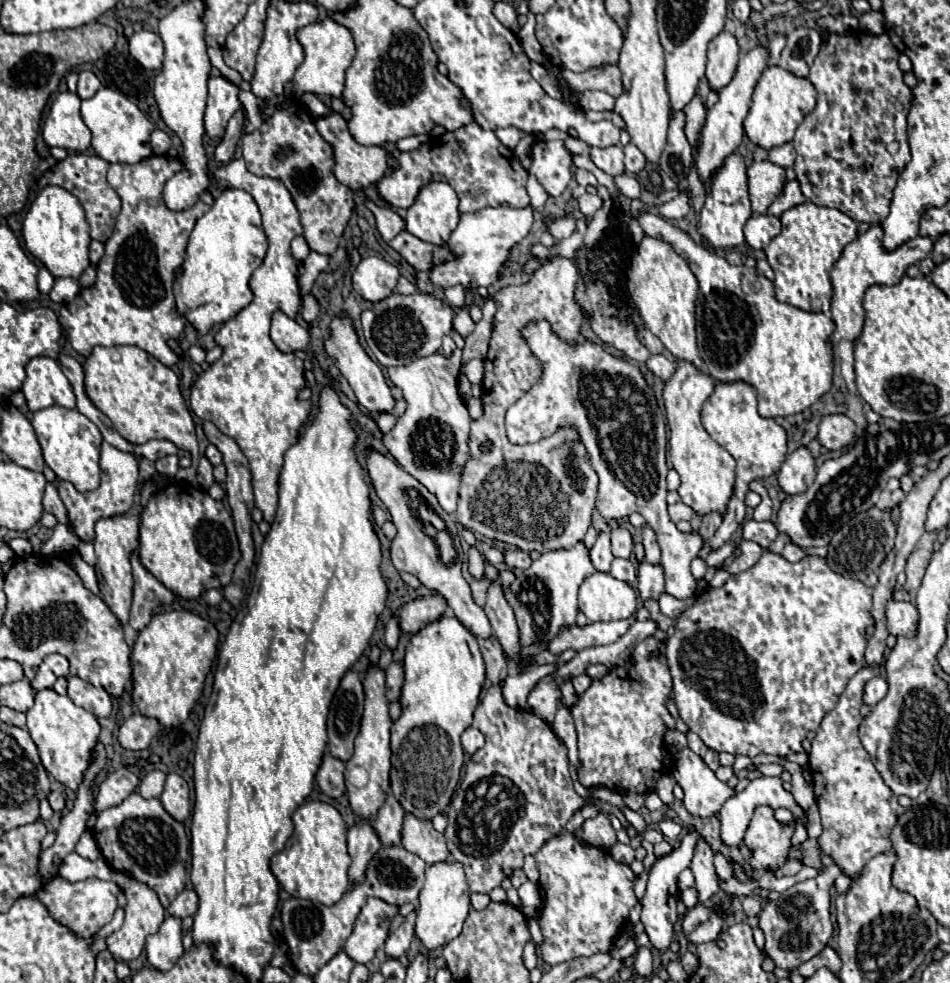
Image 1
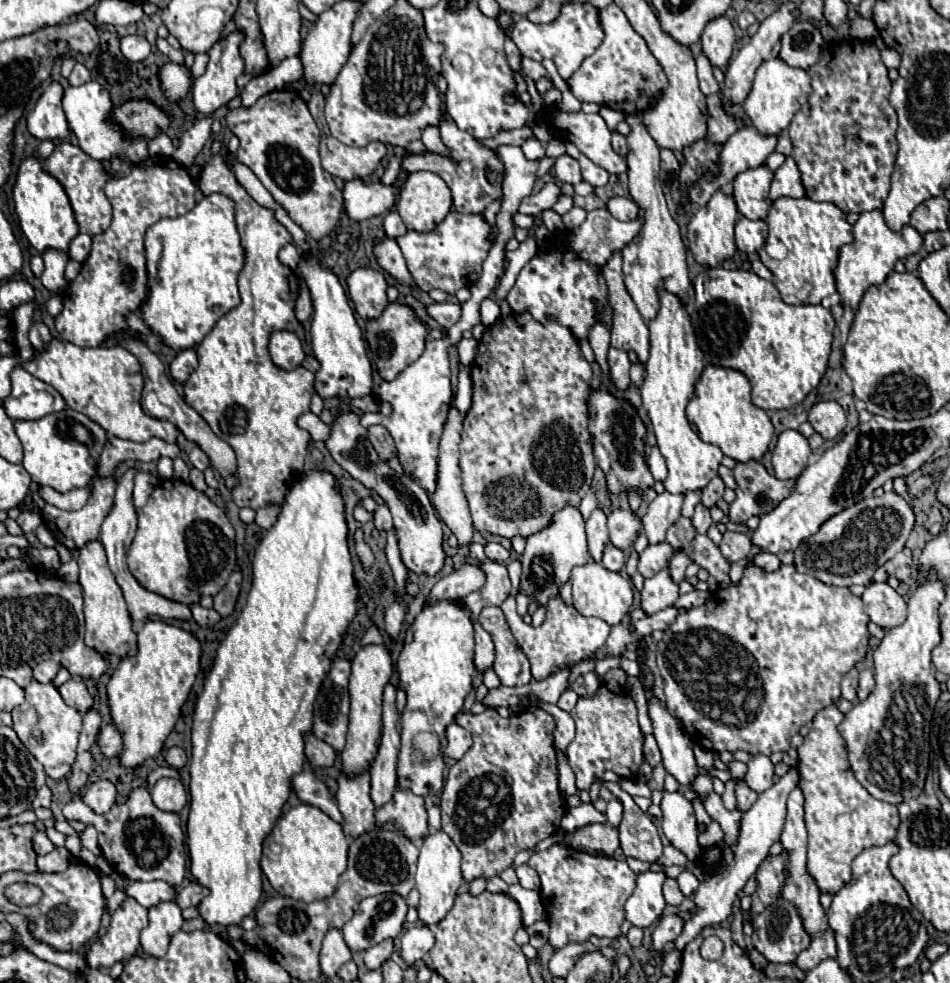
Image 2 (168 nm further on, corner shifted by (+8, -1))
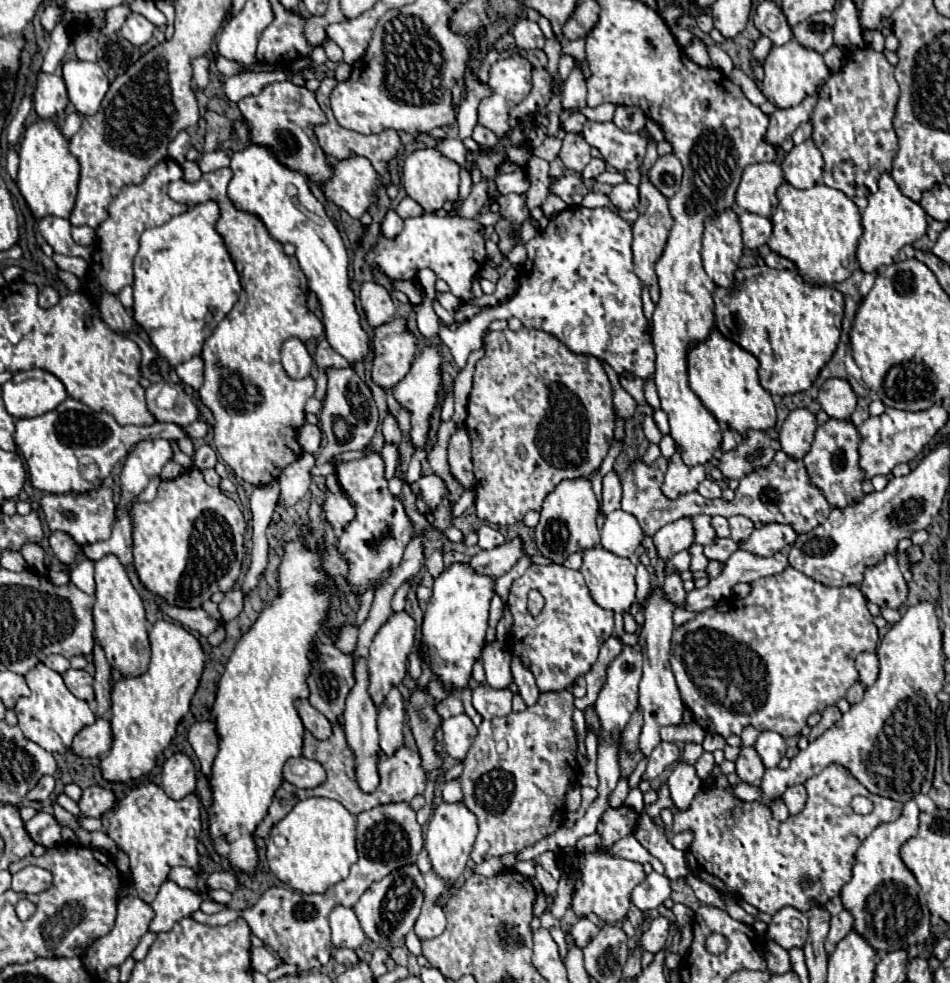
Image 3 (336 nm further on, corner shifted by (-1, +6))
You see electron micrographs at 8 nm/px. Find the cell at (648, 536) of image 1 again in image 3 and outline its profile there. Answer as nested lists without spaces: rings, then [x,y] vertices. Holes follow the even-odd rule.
[[[676,450],[672,464],[668,466],[668,472],[664,476],[664,484],[662,484],[662,494],[666,494],[666,498],[674,500],[680,498],[682,494],[690,494],[696,492],[698,484],[706,478],[706,468],[704,466],[686,466],[680,460],[680,452]]]

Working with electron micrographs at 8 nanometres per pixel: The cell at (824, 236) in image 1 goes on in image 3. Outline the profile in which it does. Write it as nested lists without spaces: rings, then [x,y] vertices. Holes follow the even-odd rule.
[[[784,182],[778,188],[778,208],[772,216],[772,226],[774,232],[768,246],[794,262],[810,286],[834,286],[850,278],[858,268],[856,244],[862,236],[862,218],[856,204],[840,190],[828,188],[822,182],[808,190],[798,190]]]

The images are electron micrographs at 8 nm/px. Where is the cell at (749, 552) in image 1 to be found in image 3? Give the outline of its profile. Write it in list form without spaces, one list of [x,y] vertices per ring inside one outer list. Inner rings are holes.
[[[732,516],[730,520],[730,538],[734,540],[734,542],[744,542],[746,538],[750,538],[750,534],[754,532],[754,524],[752,524],[752,520],[748,520],[748,518],[744,518],[744,516]]]

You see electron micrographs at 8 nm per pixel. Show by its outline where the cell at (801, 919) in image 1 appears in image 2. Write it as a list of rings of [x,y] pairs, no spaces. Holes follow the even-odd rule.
[[[785,899],[769,905],[769,909],[755,915],[753,929],[755,929],[753,931],[753,947],[761,955],[765,955],[765,959],[771,963],[795,963],[797,955],[803,949],[807,949],[811,943],[811,937],[805,933],[803,925],[801,925],[801,917],[797,917],[797,911]]]

